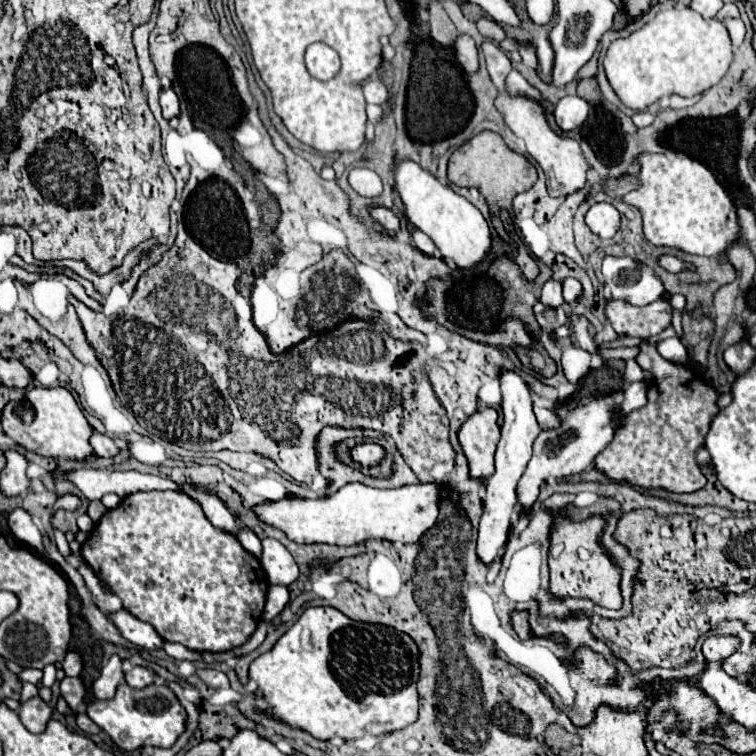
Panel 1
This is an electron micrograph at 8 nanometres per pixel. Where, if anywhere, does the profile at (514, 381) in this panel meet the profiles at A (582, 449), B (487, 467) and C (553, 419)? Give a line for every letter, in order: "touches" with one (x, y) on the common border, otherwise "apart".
A: touches (525, 468)
B: touches (494, 455)
C: touches (536, 417)

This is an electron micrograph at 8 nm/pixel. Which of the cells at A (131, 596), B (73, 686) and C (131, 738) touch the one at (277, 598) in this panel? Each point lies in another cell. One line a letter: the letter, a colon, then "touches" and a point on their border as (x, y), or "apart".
A: touches (264, 603)
B: apart
C: apart

